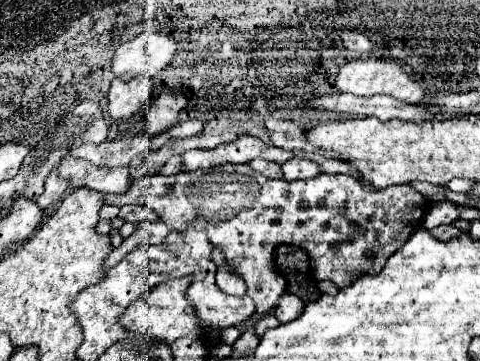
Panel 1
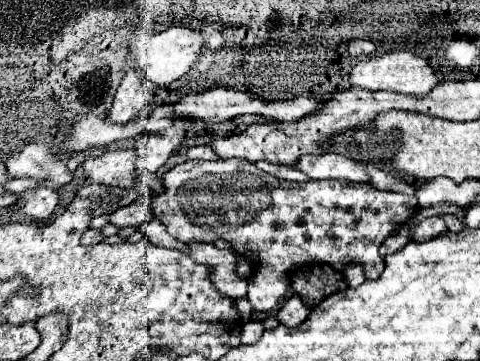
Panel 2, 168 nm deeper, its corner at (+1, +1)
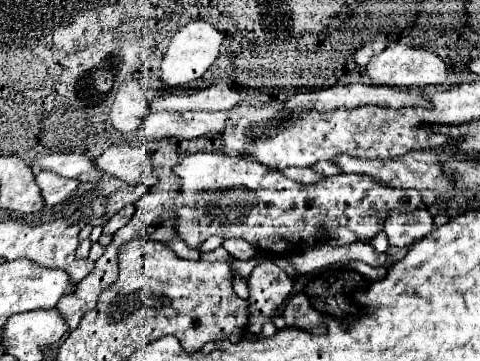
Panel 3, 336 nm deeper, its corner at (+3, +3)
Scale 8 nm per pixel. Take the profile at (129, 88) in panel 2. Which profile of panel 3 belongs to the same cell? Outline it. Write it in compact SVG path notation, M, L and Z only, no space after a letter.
M136 78L122 82L110 112L112 126L120 132L134 132L144 122L146 114L148 114L148 102L144 98L140 82Z

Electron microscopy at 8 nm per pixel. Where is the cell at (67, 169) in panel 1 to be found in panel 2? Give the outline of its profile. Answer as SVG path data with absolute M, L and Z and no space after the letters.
M118 148L108 150L98 158L86 158L82 168L96 184L130 188L134 184L136 158L136 148Z

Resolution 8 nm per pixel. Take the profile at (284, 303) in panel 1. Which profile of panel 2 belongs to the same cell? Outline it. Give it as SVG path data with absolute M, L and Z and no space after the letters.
M294 294L292 298L288 298L284 302L284 306L278 310L276 316L278 316L280 324L284 324L288 328L296 328L308 318L308 314L310 314L310 308L300 300L298 294Z

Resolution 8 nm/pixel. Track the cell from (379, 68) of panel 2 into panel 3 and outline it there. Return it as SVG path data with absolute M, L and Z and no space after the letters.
M392 44L380 54L376 54L368 66L364 66L364 76L378 86L398 86L398 88L418 88L418 86L430 86L430 84L446 84L446 64L440 56L420 50L420 48L410 48L404 44Z

